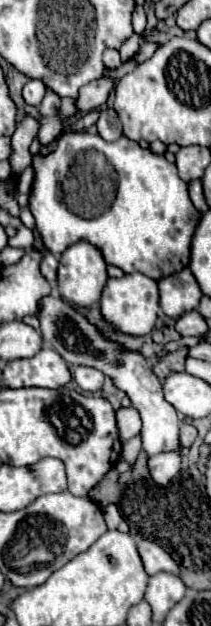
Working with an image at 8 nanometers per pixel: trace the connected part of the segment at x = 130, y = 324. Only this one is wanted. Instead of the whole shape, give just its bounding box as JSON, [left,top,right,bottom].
[101,273,159,335]

